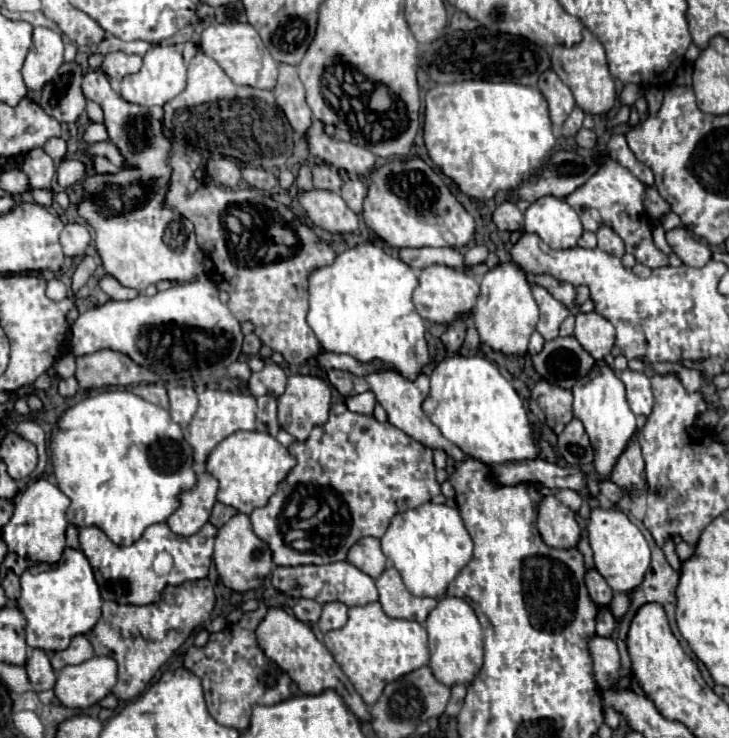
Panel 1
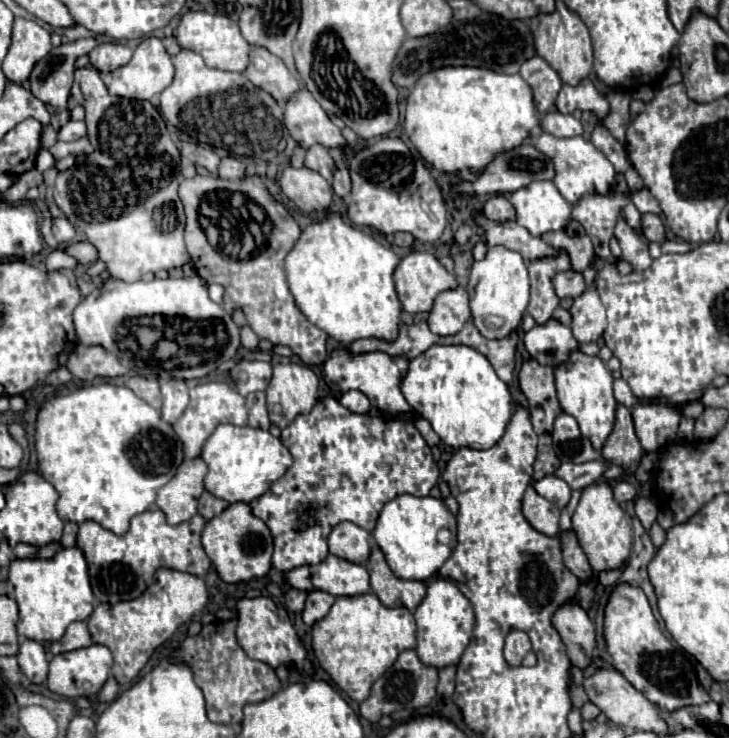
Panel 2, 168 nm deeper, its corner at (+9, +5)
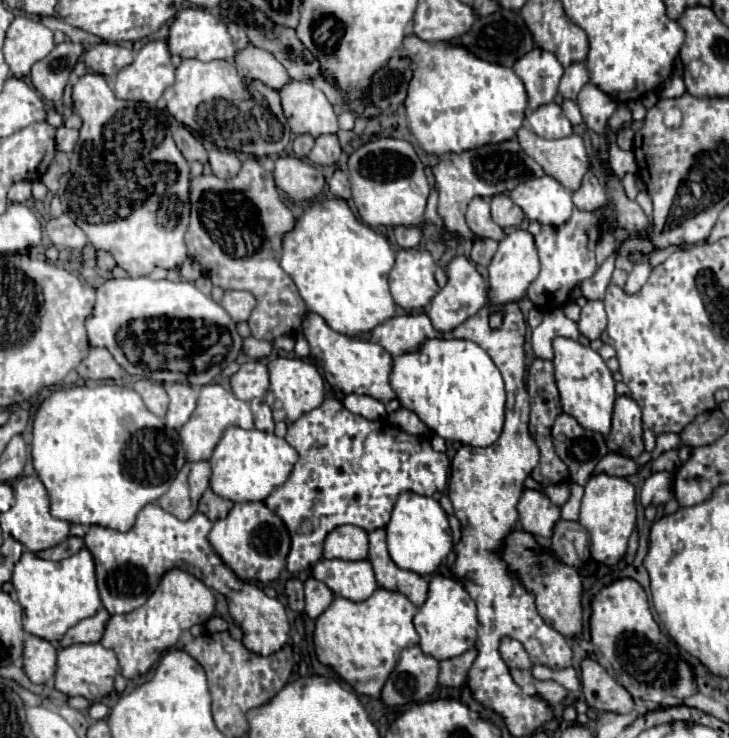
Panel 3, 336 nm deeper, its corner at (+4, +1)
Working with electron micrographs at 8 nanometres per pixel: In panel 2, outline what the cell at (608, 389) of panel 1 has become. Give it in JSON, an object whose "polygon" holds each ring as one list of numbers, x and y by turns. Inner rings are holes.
{"polygon":[[574,352,568,362,556,368,556,390,558,400,564,412,574,416,580,424,580,432,584,434,596,450,600,450,610,436,616,422,618,402,612,392,612,372,604,366,598,356,586,356,582,352]]}

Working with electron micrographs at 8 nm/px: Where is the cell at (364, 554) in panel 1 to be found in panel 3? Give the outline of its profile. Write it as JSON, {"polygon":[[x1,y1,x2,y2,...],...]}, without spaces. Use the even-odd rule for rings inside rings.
{"polygon":[[337,526,331,530,323,542,323,558,341,560,365,560,367,558,367,532,359,526]]}

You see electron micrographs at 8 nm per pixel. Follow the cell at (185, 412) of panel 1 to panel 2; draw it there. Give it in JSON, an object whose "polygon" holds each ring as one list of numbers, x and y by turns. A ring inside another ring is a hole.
{"polygon":[[164,380,162,390,162,418,168,424,174,424,188,406,188,386,184,380]]}

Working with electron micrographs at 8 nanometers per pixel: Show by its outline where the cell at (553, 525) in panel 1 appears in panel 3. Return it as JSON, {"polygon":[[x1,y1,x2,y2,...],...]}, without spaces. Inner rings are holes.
{"polygon":[[525,490,517,502,519,526,535,536,549,538,553,534,553,524,561,518,559,506,555,506,539,490]]}

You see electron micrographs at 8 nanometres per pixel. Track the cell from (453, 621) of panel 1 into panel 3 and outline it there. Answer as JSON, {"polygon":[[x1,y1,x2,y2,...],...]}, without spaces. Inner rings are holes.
{"polygon":[[435,574,429,580,429,596,425,604,419,608,415,614,415,630,421,638,419,646,425,654,437,658,437,660,447,660,455,658,469,648,473,648,475,638,477,638,477,608,473,598,467,594,463,584,451,576]]}

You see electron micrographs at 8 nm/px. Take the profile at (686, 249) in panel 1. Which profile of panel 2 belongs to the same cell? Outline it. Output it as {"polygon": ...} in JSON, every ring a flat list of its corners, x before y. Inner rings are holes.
{"polygon":[[644,214,642,218,642,230,646,230,646,238,650,242,658,242,662,244,666,238,666,228,664,228,664,222,658,214]]}

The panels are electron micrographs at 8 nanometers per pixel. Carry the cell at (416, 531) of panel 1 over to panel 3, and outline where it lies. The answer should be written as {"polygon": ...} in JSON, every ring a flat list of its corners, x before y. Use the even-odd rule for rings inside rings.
{"polygon":[[415,492,399,494,391,512,391,520,385,526,385,530,387,530,387,544,389,544,389,554,393,562,399,568,417,572,421,576,433,574,453,548,451,528,439,502,427,496,419,496]]}

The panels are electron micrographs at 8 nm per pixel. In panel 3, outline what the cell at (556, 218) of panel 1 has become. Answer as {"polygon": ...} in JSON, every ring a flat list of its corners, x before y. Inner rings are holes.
{"polygon":[[547,174,513,188,511,200,523,208,529,220,537,220,539,224,559,226,569,220,573,210,571,192]]}

